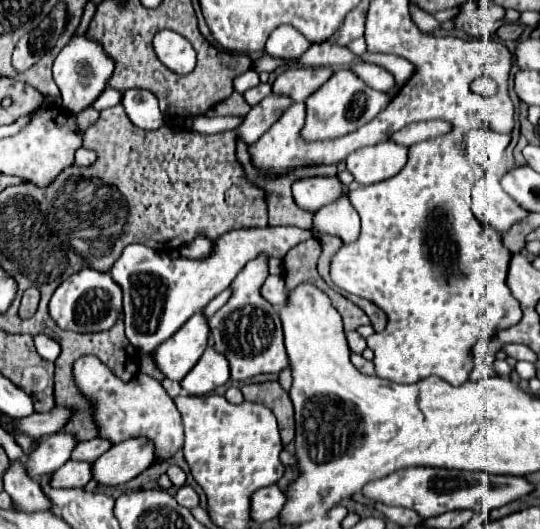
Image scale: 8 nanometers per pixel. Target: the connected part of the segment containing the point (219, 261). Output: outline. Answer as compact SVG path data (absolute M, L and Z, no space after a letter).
M267 226L265 228L231 230L231 232L215 238L213 252L207 258L201 258L201 260L189 260L189 258L182 256L171 258L169 254L153 250L153 248L143 246L143 244L131 244L131 246L127 246L123 250L121 258L115 262L115 266L111 270L111 278L115 278L115 282L119 282L119 286L123 290L125 334L127 334L129 342L135 348L139 348L141 352L153 352L161 342L165 342L167 338L171 338L195 312L201 312L219 292L223 292L235 280L235 276L243 270L243 266L249 260L255 260L259 254L283 258L287 254L287 250L291 250L292 247L312 236L310 231L301 230L292 226Z

